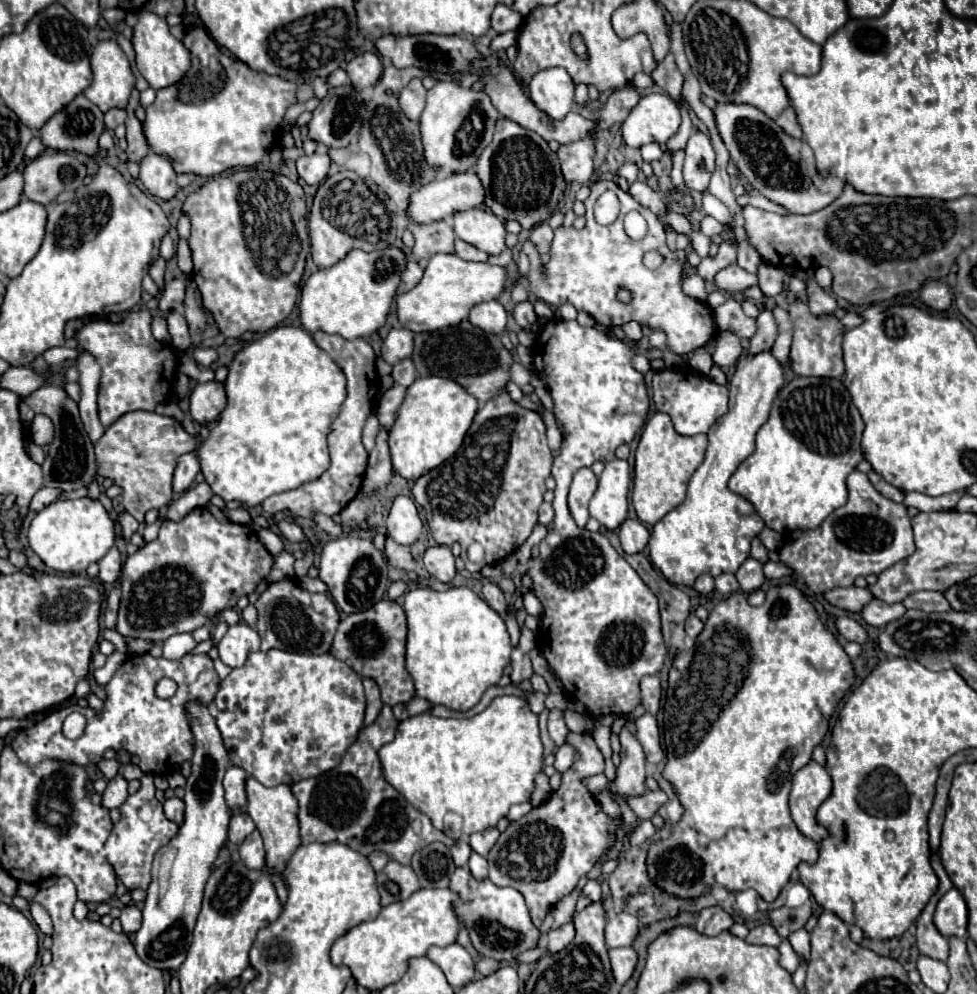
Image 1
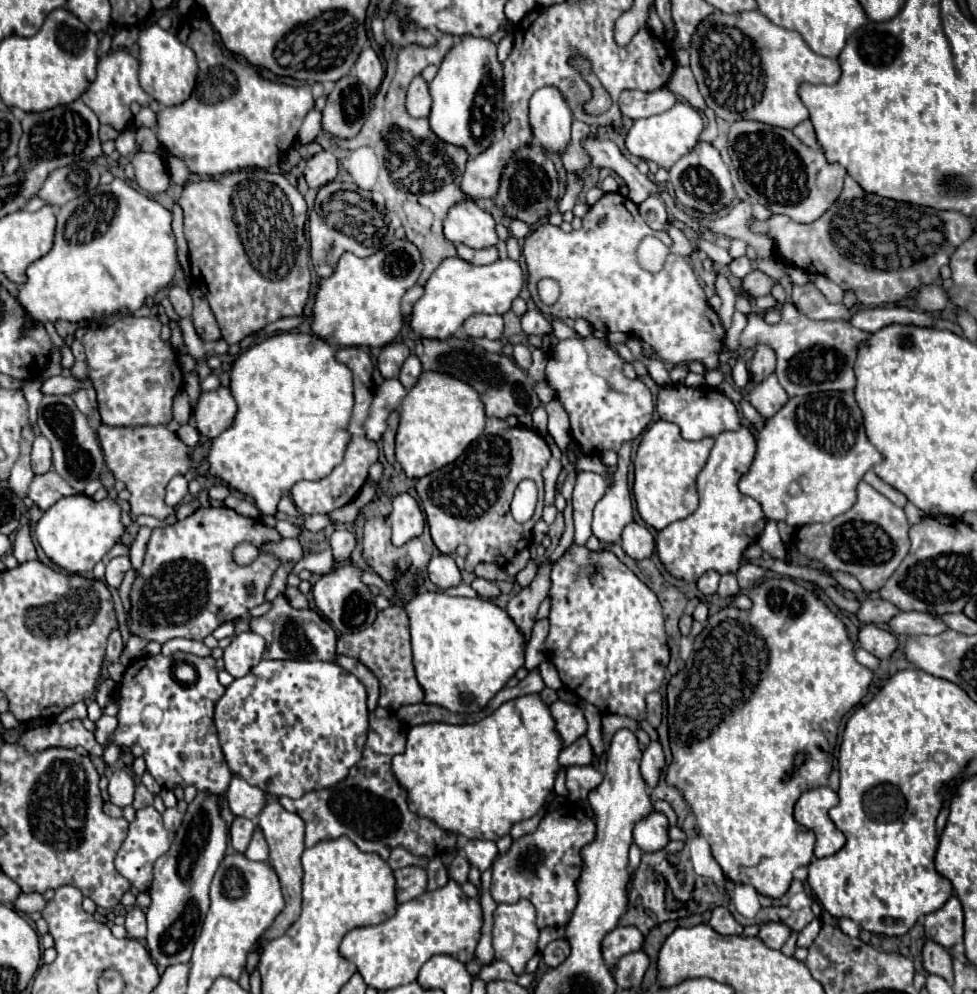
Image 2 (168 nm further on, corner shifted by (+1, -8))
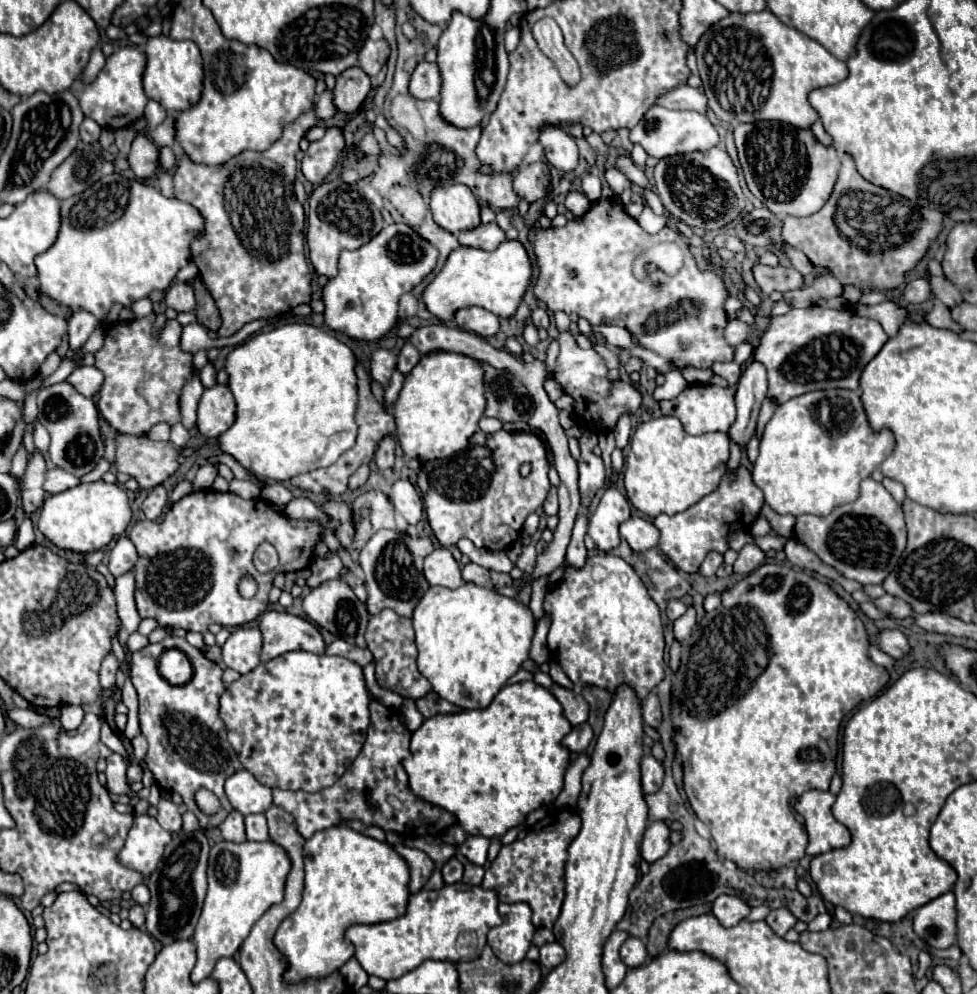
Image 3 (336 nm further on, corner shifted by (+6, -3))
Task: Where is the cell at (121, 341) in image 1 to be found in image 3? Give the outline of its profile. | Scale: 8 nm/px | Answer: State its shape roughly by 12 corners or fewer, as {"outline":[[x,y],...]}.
{"outline":[[155,314],[107,328],[101,416],[123,434],[181,420],[193,354]]}

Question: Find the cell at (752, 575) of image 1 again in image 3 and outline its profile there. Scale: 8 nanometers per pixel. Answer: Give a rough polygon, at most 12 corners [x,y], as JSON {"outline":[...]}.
{"outline":[[745,544],[733,564],[733,572],[747,576],[765,562],[757,544]]}

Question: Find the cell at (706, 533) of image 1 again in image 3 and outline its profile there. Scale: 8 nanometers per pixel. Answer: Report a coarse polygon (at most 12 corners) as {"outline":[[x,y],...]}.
{"outline":[[741,466],[681,514],[659,514],[659,548],[697,572],[749,532],[763,492]]}

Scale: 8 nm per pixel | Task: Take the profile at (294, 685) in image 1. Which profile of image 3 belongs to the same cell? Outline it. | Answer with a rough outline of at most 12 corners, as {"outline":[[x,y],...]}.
{"outline":[[287,652],[227,686],[261,784],[319,792],[361,752],[357,662]]}

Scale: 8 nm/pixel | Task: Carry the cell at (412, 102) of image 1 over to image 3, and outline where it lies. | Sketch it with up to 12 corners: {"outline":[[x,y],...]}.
{"outline":[[419,62],[409,92],[437,100],[441,74],[437,62]]}

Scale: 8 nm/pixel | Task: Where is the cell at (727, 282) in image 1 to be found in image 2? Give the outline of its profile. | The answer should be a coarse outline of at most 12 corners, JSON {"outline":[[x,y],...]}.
{"outline":[[762,271],[742,279],[742,293],[762,297],[776,281]]}

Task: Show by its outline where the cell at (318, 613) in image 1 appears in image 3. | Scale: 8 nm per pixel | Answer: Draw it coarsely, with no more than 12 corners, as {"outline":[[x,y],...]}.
{"outline":[[261,616],[261,662],[291,650],[325,652],[319,630],[299,616]]}

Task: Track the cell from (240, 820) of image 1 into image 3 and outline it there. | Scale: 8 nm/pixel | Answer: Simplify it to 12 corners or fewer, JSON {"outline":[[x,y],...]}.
{"outline":[[229,812],[219,826],[229,842],[245,842],[243,814]]}

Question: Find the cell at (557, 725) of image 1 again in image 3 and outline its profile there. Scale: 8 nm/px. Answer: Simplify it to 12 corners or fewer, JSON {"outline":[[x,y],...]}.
{"outline":[[559,684],[551,692],[573,726],[587,722],[589,704],[579,690]]}

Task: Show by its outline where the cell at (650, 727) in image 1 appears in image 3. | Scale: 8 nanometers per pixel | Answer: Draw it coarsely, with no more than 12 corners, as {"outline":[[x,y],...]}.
{"outline":[[653,756],[641,760],[641,784],[645,794],[663,784],[663,766]]}

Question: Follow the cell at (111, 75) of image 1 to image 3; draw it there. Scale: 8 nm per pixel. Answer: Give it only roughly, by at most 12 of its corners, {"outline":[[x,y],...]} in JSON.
{"outline":[[115,50],[95,82],[71,92],[83,114],[111,130],[147,106],[147,58]]}

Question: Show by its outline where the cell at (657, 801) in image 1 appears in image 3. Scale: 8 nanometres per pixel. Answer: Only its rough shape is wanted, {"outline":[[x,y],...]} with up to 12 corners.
{"outline":[[665,822],[649,824],[641,858],[657,862],[671,848]]}

